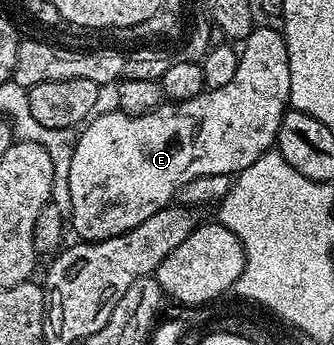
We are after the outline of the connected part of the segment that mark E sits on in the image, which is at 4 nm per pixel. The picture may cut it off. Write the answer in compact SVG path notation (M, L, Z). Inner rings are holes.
M260 24L257 25L255 30L250 32L246 50L240 56L238 72L234 72L234 80L230 80L230 84L222 84L222 88L217 90L205 89L203 94L194 96L190 100L182 100L181 102L165 101L163 104L146 111L142 115L130 115L123 112L103 114L102 112L93 117L79 131L76 147L74 148L74 156L70 162L70 176L68 177L68 187L70 188L70 226L71 229L72 226L76 229L77 235L75 237L77 239L86 242L101 242L107 238L124 234L130 228L138 228L138 224L142 224L142 220L150 220L150 216L154 216L154 212L158 212L163 206L173 205L174 199L180 193L180 189L186 184L190 184L190 180L201 178L202 176L218 176L219 174L235 176L241 170L250 168L250 164L254 164L254 160L258 160L263 154L269 153L275 147L276 134L280 130L282 116L290 106L288 100L290 96L290 60L286 52L286 40L283 33L279 29L272 29L276 28L268 24Z

